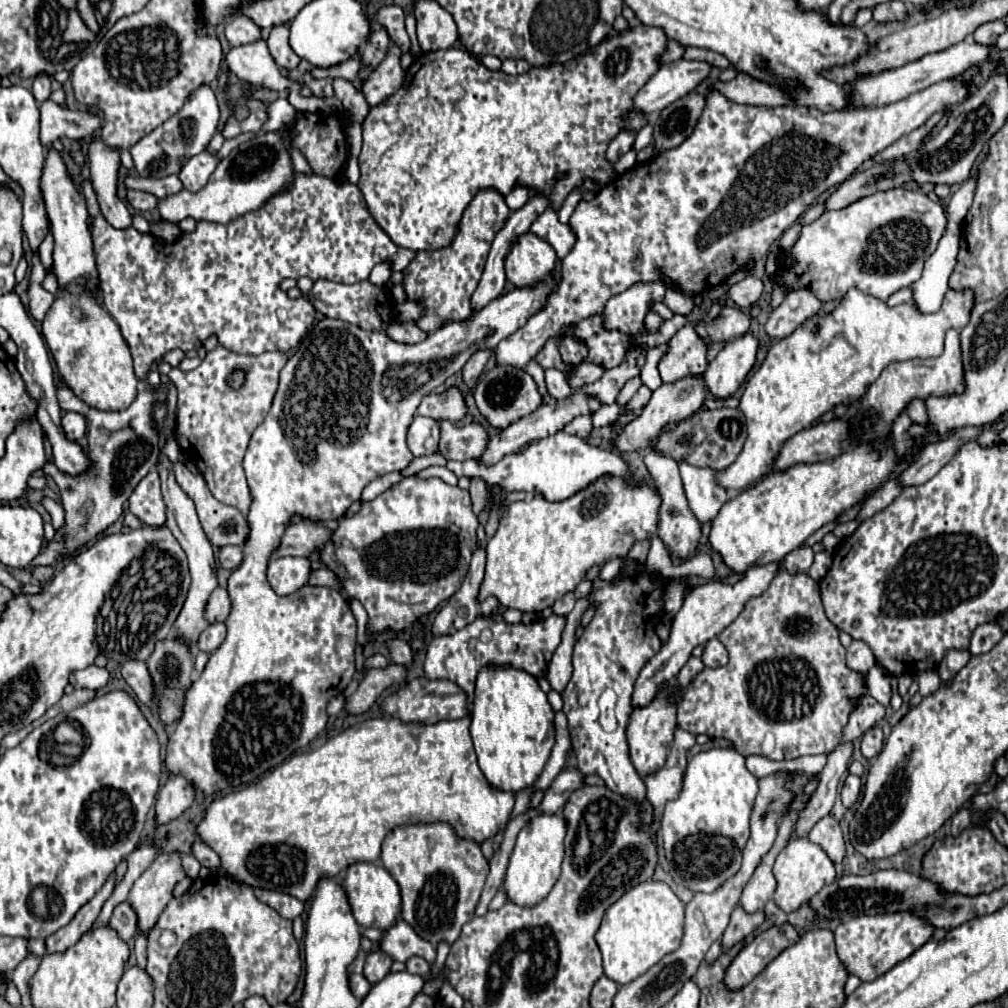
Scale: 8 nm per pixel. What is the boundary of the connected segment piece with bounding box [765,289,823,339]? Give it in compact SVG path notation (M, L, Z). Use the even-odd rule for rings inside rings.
M793 291L777 309L773 309L771 317L765 323L765 331L775 339L783 339L791 335L791 331L795 331L795 327L805 323L811 315L817 315L821 307L823 303L811 291Z

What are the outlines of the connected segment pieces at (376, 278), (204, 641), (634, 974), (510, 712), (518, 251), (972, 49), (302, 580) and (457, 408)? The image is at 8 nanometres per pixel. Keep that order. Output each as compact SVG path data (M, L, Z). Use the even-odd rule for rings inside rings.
M379 263L379 265L373 267L373 271L371 271L371 275L369 275L369 281L375 283L375 285L385 285L385 283L389 281L391 273L393 273L393 271L391 271L391 265L389 265L389 263Z
M211 623L207 627L207 631L203 631L203 635L199 637L199 645L197 647L201 651L211 653L223 643L223 639L225 639L225 623Z
M643 881L629 889L619 901L615 901L603 915L595 941L603 955L603 969L617 985L631 983L667 953L673 953L681 945L683 937L683 901L663 881Z
M485 665L479 671L471 711L471 737L479 767L493 787L519 793L535 783L555 745L553 715L547 695L527 671L499 665Z
M527 231L511 243L511 251L505 259L505 275L515 287L525 287L545 279L555 265L557 257L553 247L545 239Z
M957 43L949 49L937 51L937 53L927 53L917 61L905 63L903 67L891 69L891 71L881 71L873 77L865 77L853 85L853 105L855 107L883 107L895 101L901 101L917 91L927 89L933 83L939 83L943 79L951 79L955 75L961 75L963 71L981 65L985 61L991 61L991 47L987 45L977 45L977 43Z
M279 557L271 559L267 569L267 579L277 595L291 595L307 583L309 573L311 573L309 559Z
M449 387L439 395L427 395L421 401L417 415L425 415L437 421L447 419L451 423L461 421L467 415L467 403L465 403L463 391L457 387Z

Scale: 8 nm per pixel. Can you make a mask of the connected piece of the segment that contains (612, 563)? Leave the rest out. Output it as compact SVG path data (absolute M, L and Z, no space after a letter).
M616 557L608 561L602 568L598 578L602 580L612 580L618 573L621 567L622 561L619 557Z

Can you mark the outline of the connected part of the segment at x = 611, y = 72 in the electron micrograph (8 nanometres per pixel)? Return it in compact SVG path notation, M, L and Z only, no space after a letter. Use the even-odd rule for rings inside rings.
M639 25L639 27L623 31L621 35L613 35L609 39L605 39L603 43L597 45L597 57L595 55L583 55L577 61L577 65L571 67L571 69L567 69L567 65L565 67L551 65L549 69L547 67L533 67L527 73L515 75L515 77L511 77L503 71L489 71L483 63L479 63L475 57L471 57L463 49L451 47L451 49L439 49L439 51L423 53L407 69L401 89L397 89L391 97L387 97L377 107L371 107L369 115L361 123L361 127L363 127L363 147L361 147L361 155L359 155L361 179L359 179L357 187L361 189L361 193L365 197L365 203L367 203L367 209L371 213L371 217L377 221L377 225L385 233L389 233L389 237L395 245L405 247L405 249L413 249L413 251L433 251L433 249L439 249L439 247L445 247L445 245L451 243L451 239L455 237L455 231L457 231L457 223L459 223L465 207L469 205L469 201L473 199L473 195L479 189L491 187L491 189L497 189L501 195L507 195L515 185L525 185L529 189L535 187L535 191L543 191L551 199L553 209L559 209L563 199L569 195L569 191L573 187L577 187L585 177L589 177L597 183L607 183L609 179L605 179L605 149L607 149L609 141L621 129L639 131L647 123L645 115L635 115L633 113L633 97L643 87L643 83L647 83L647 79L659 69L657 57L663 53L665 43L667 43L667 37L659 27ZM559 173L567 173L563 181L555 181L555 177Z

